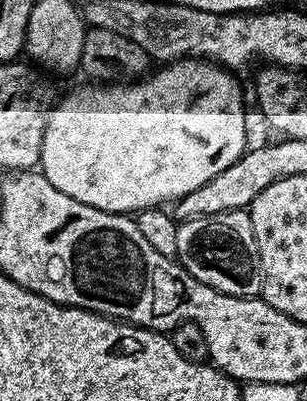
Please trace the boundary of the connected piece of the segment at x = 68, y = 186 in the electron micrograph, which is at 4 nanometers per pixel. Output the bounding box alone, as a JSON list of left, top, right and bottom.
[39,56,248,216]

